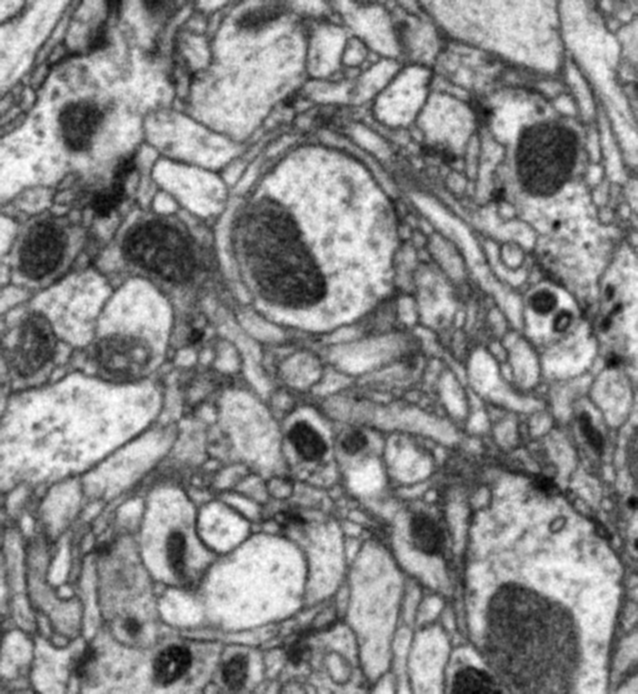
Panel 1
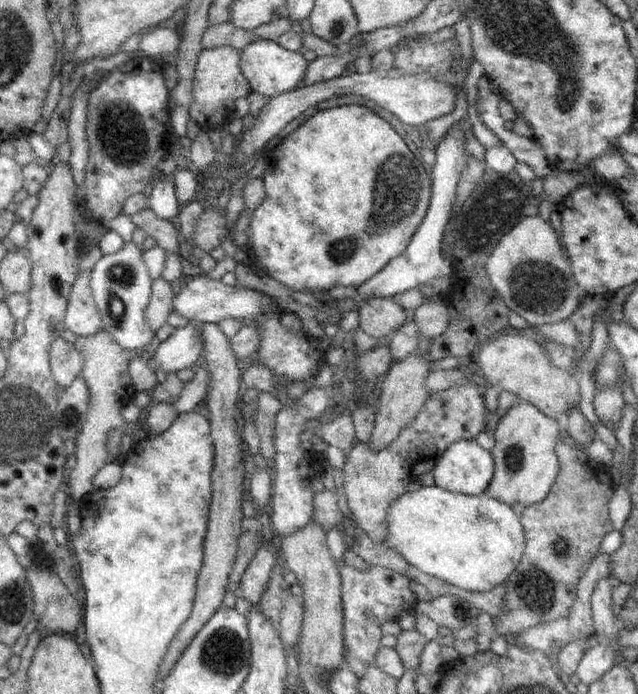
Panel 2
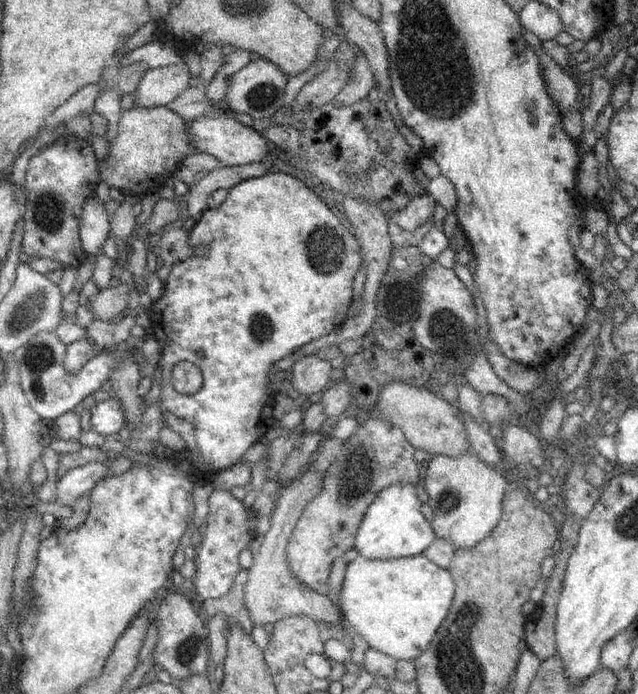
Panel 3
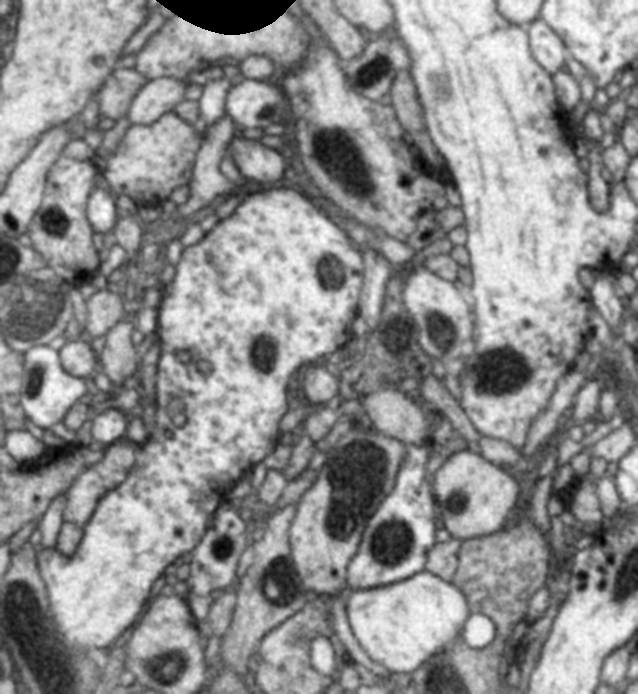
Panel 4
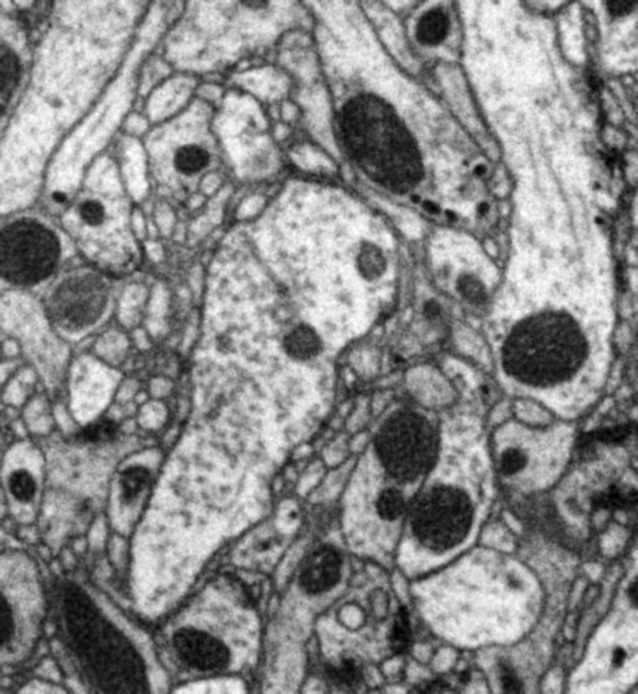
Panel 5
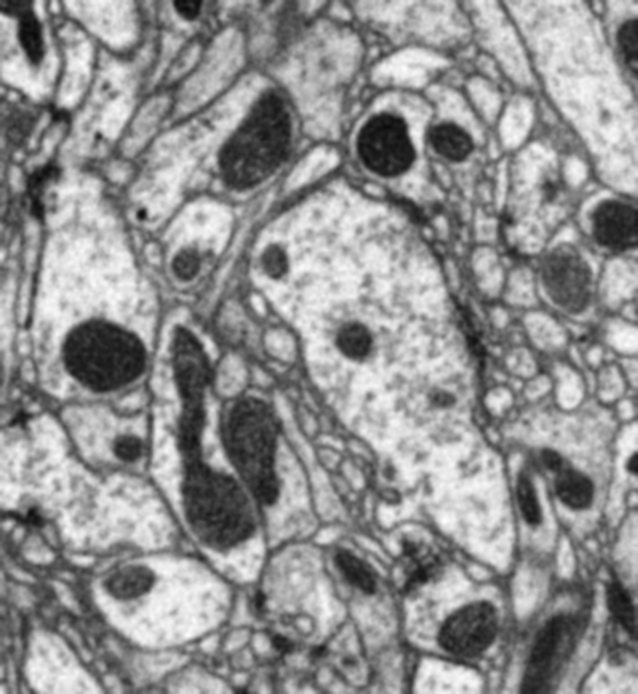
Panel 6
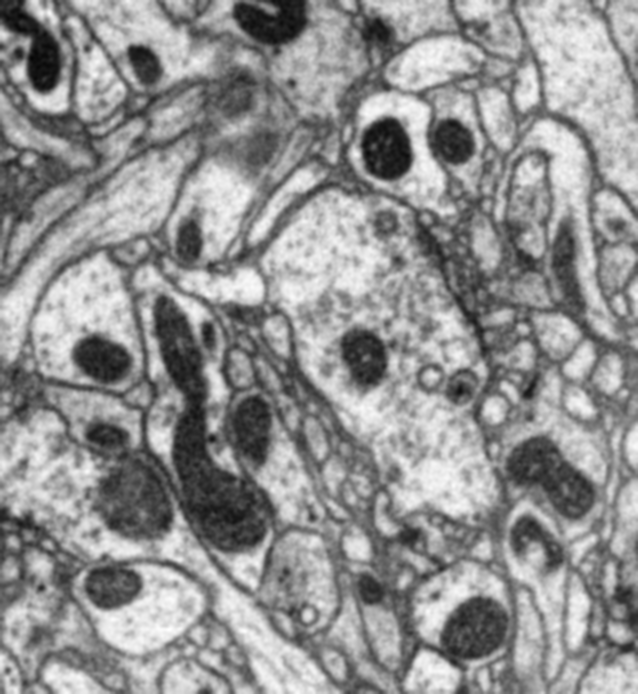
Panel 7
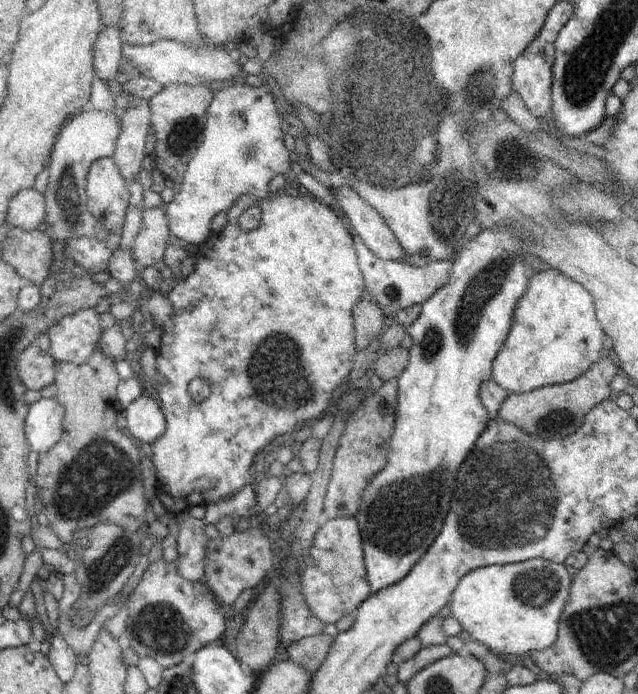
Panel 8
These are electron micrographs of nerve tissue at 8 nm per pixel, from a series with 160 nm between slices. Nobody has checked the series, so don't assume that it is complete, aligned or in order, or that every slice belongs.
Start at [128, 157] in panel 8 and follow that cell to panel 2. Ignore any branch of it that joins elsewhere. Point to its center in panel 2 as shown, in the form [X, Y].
[256, 8]

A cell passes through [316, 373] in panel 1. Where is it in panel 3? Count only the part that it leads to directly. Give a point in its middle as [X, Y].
[310, 375]

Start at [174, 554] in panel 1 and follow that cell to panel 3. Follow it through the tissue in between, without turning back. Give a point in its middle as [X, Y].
[465, 494]

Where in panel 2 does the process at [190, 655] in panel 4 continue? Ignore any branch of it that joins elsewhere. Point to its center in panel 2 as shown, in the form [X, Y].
[256, 581]

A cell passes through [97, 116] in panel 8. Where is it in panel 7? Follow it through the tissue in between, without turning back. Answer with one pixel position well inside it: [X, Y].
[570, 262]

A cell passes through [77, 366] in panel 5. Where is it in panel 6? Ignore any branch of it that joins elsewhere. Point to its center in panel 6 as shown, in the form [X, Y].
[568, 391]

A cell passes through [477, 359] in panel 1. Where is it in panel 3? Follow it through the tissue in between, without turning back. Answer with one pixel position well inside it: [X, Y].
[107, 418]

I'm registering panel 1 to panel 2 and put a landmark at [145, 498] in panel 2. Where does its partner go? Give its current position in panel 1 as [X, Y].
[540, 536]

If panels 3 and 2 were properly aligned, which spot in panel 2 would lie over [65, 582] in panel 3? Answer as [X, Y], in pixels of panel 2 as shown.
[138, 519]

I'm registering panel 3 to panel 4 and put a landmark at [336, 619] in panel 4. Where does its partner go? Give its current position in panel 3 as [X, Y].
[344, 604]

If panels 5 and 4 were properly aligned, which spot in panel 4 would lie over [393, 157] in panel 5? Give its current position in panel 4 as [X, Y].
[357, 178]

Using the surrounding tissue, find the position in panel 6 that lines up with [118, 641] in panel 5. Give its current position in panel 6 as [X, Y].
[544, 622]

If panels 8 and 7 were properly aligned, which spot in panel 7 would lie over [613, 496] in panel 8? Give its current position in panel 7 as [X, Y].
[24, 496]

